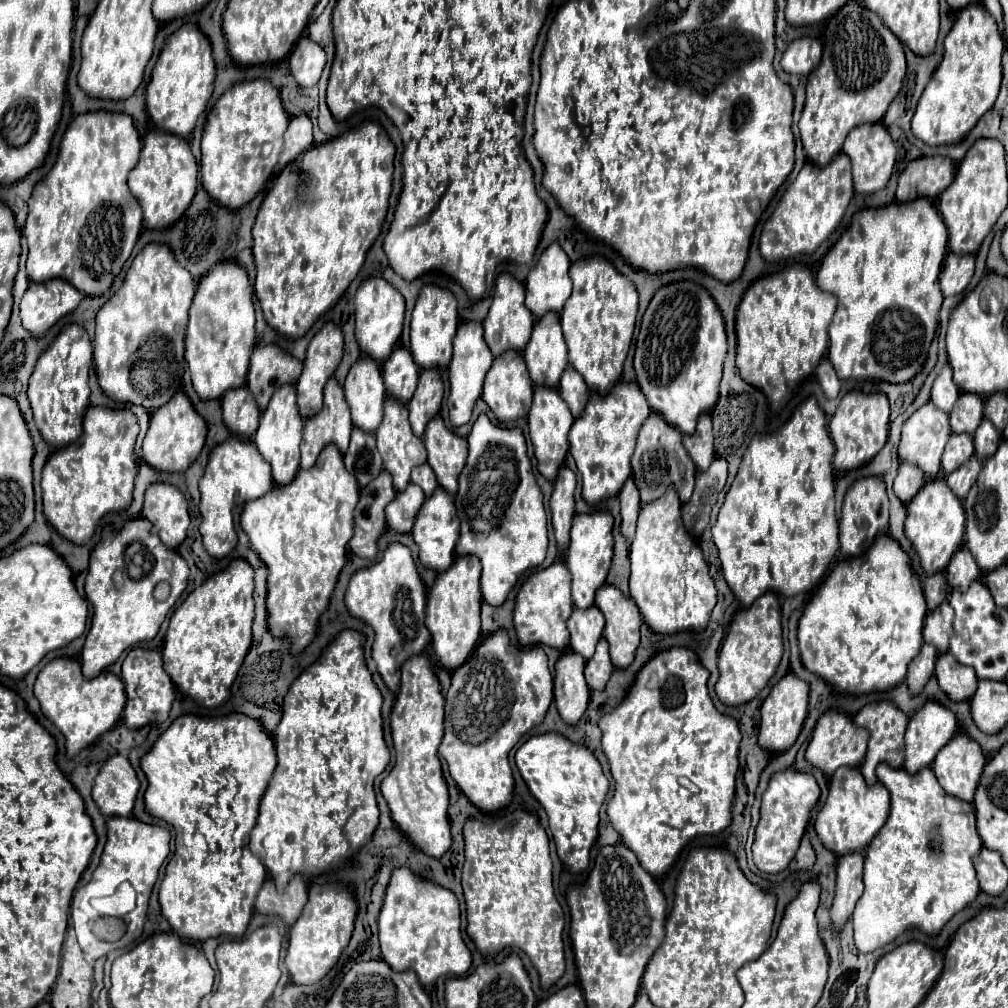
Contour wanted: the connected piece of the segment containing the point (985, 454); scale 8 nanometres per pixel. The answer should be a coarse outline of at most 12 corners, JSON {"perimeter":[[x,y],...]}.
{"perimeter":[[982,419],[974,433],[976,457],[992,457],[1002,435]]}

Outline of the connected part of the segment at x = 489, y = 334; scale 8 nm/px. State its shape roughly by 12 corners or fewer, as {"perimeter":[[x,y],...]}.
{"perimeter":[[496,279],[484,321],[492,355],[524,351],[534,317],[524,283]]}

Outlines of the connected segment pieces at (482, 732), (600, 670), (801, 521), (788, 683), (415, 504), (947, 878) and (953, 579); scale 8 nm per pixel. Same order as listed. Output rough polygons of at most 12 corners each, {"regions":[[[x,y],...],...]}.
{"regions":[[[488,635],[454,671],[440,757],[480,811],[512,801],[508,753],[544,721],[542,647]],[[598,641],[596,653],[586,661],[586,681],[602,691],[614,671],[608,641]],[[814,397],[752,438],[712,527],[744,607],[840,547]],[[788,673],[760,707],[758,745],[790,749],[808,715],[808,683]],[[410,483],[388,505],[388,527],[410,533],[424,491]],[[880,763],[866,847],[862,953],[928,935],[980,887],[972,803]],[[962,547],[950,559],[946,579],[966,591],[980,575],[972,553]]]}

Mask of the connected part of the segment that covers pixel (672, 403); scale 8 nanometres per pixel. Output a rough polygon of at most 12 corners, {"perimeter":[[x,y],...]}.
{"perimeter":[[690,281],[642,317],[636,381],[690,435],[720,397],[722,313]]}

